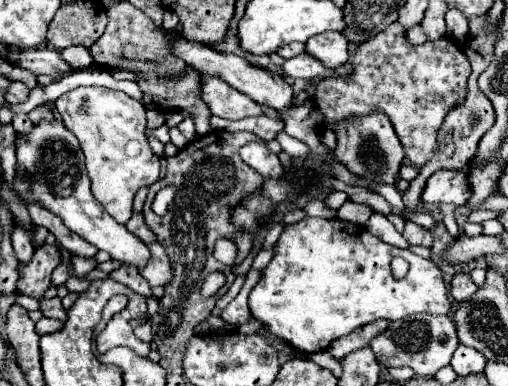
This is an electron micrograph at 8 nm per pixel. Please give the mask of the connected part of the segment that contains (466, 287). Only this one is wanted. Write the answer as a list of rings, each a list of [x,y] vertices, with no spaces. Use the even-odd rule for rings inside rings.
[[[456,274],[452,280],[450,294],[456,302],[464,302],[464,300],[470,300],[476,290],[478,290],[478,286],[472,282],[472,278],[468,274]]]

